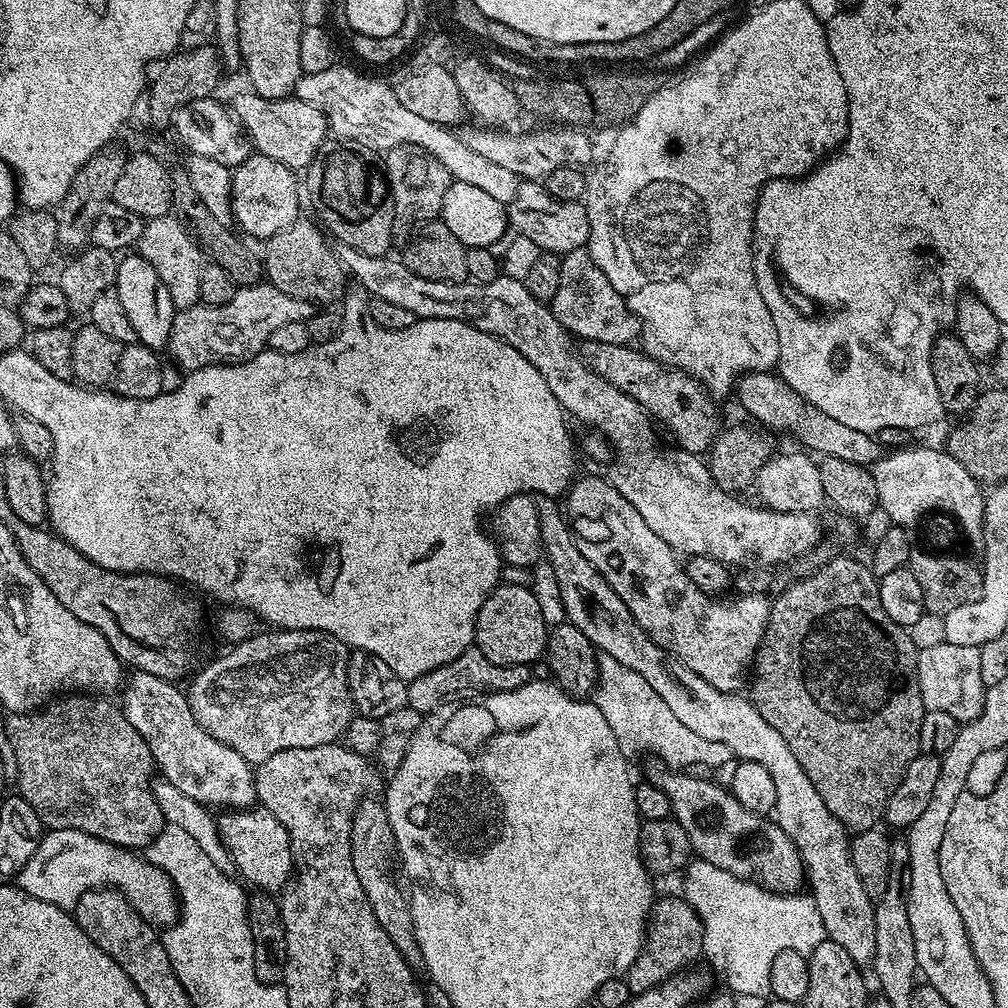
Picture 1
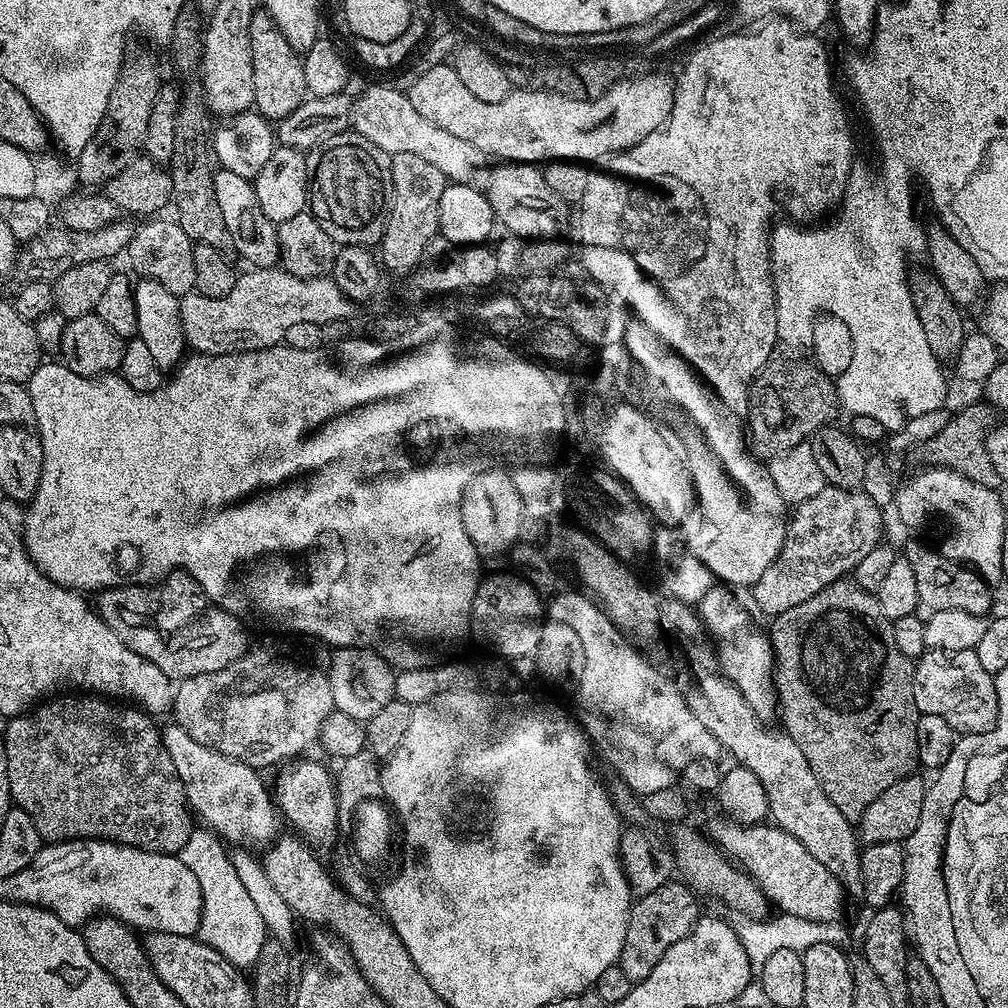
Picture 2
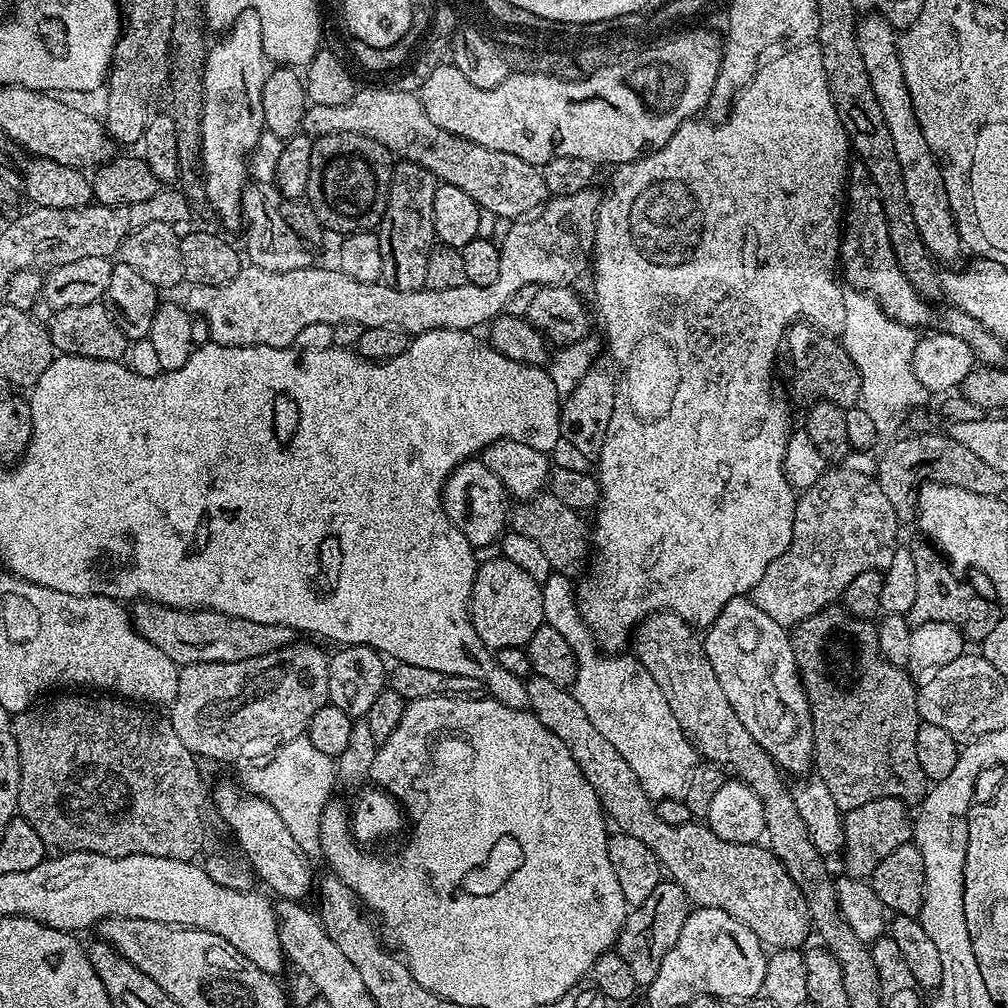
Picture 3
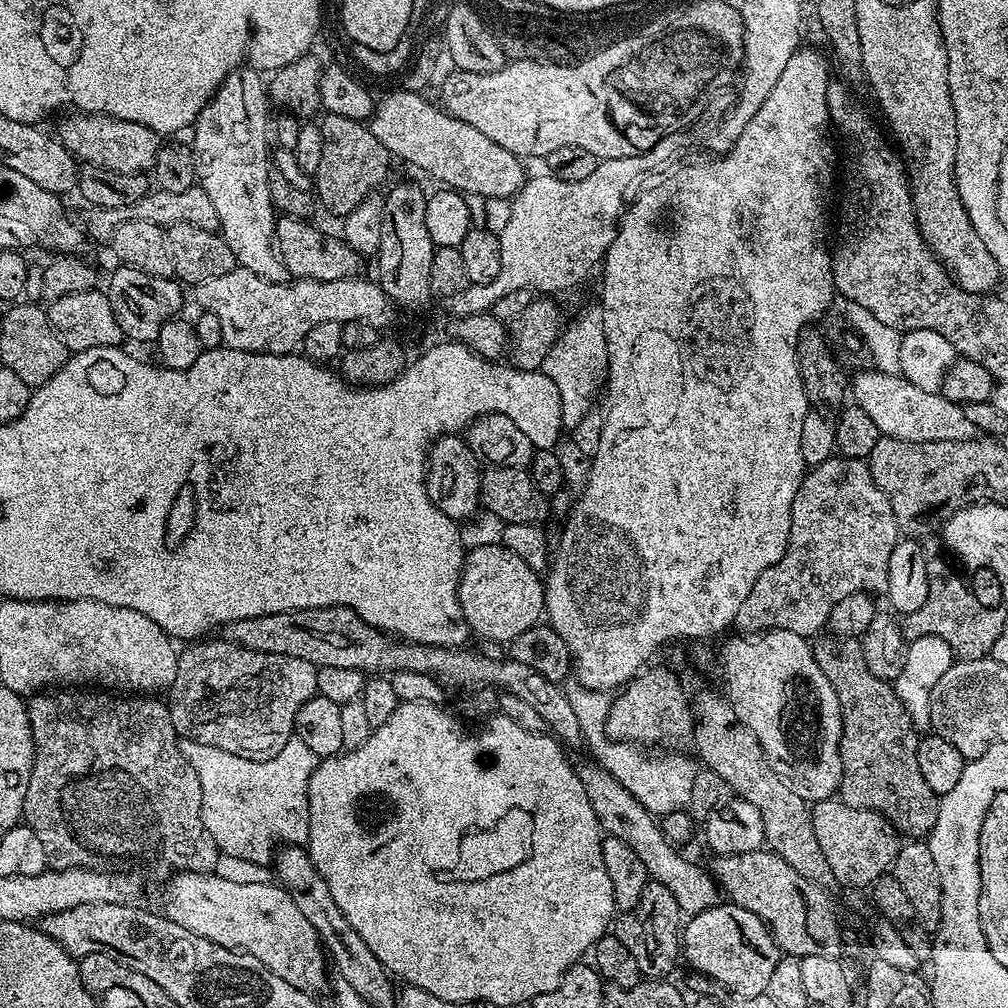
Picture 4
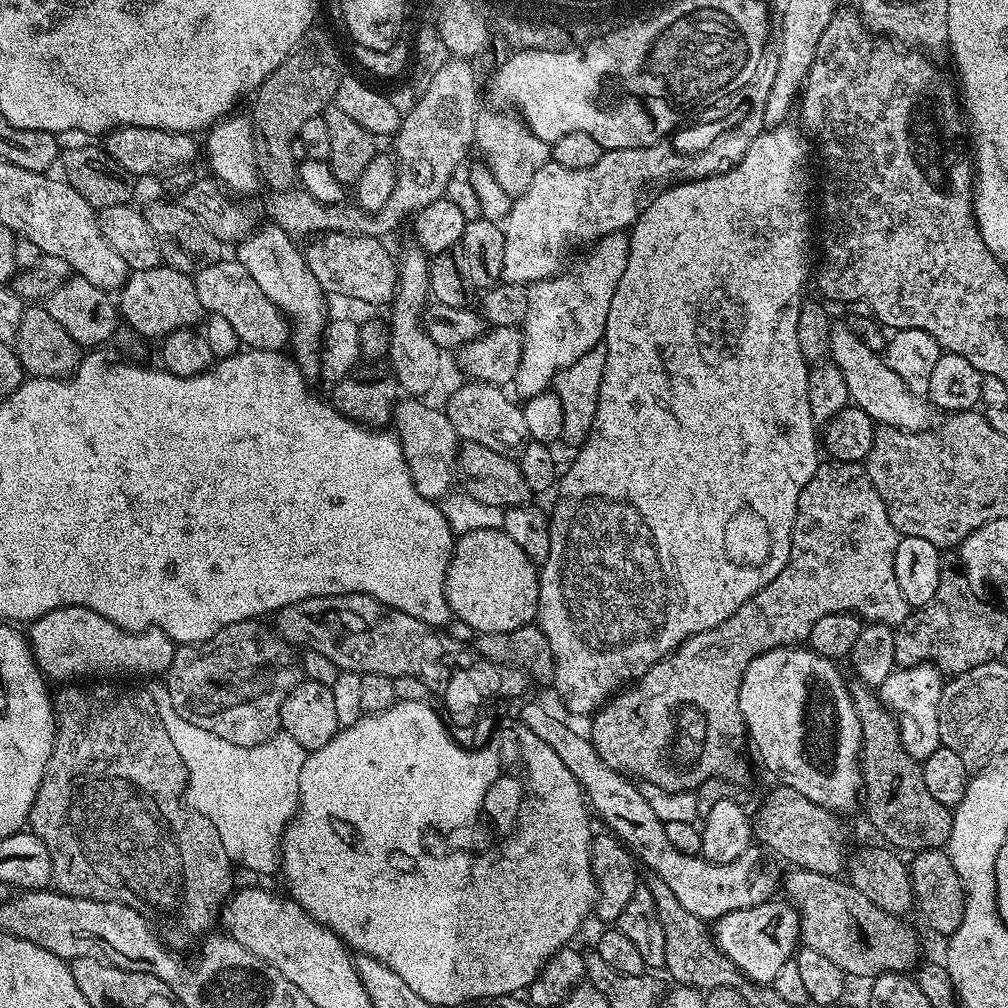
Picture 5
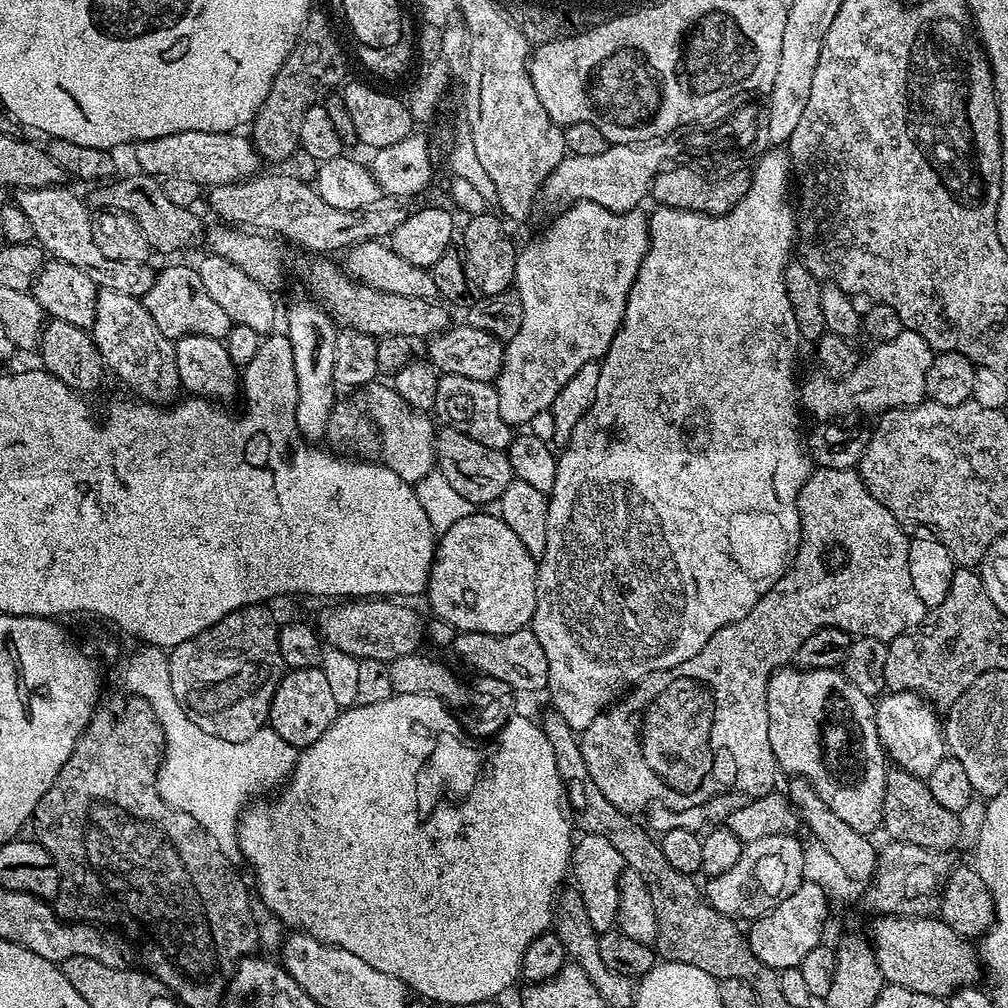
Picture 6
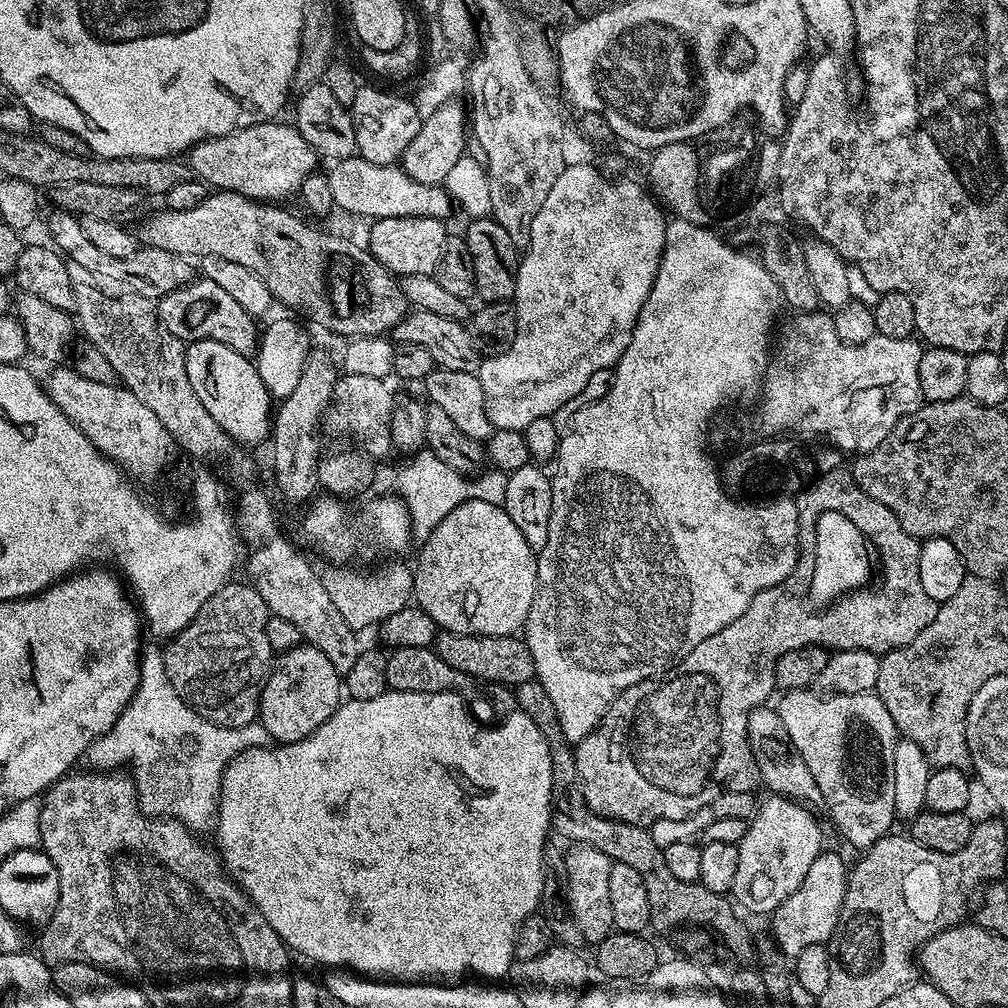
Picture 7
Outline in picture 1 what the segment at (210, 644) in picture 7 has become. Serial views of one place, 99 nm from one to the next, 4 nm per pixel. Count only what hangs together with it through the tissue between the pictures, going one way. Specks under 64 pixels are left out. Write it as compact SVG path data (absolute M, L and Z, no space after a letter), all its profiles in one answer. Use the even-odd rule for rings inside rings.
M286 628L283 630L264 631L268 632L263 632L263 630L257 631L248 640L241 640L239 644L231 645L227 649L229 652L225 656L220 656L217 660L210 661L193 678L192 685L186 688L188 705L194 714L194 718L198 722L198 726L202 726L202 730L206 730L206 734L218 738L218 742L230 746L230 750L238 750L238 754L242 754L242 758L246 758L248 763L253 766L266 762L266 758L270 758L270 754L278 754L282 750L309 748L310 746L326 746L327 744L337 743L343 737L346 726L352 721L354 715L352 695L348 689L348 658L350 649L347 644L344 644L330 634L319 632L318 630Z

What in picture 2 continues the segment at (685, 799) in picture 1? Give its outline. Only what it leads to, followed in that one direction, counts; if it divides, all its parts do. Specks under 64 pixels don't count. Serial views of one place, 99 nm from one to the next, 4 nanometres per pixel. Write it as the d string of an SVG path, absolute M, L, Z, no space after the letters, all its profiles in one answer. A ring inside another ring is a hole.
M716 814L706 827L706 835L736 867L744 869L755 880L769 901L780 907L777 909L781 913L803 920L836 922L841 919L846 898L843 885L786 830L768 822L737 824L723 814Z

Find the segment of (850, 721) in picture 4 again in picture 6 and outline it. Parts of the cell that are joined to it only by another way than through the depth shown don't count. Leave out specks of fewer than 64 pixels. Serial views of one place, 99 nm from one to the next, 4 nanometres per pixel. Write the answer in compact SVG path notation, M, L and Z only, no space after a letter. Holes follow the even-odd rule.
M893 767L891 771L888 773L888 777L886 778L886 794L884 795L884 801L882 802L882 818L884 819L882 828L883 831L888 831L887 834L893 840L901 840L902 842L910 842L910 846L922 846L923 848L929 848L931 852L939 852L941 854L947 853L949 850L947 848L952 848L956 843L960 840L960 819L961 817L957 815L955 812L951 812L950 810L946 810L946 806L941 806L936 799L934 799L934 794L930 794L930 790L928 789L927 783L921 777L914 776L907 772L906 770L902 770L898 767Z

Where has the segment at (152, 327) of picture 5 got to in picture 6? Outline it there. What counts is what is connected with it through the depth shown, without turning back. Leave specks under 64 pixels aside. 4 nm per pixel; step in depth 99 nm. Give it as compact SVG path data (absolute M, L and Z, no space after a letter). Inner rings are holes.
M172 264L169 268L160 268L156 281L146 295L142 297L150 318L154 318L158 330L174 342L183 336L209 336L215 340L224 340L227 332L234 328L232 319L210 298L206 286L202 286L199 267L188 264Z

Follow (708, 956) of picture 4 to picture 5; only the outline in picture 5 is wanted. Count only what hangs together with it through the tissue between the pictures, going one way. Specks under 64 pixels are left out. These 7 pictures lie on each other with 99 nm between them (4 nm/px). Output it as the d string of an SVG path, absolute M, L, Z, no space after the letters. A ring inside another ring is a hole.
M773 898L746 910L734 910L714 924L717 947L728 960L734 962L741 977L751 980L753 984L771 986L778 969L795 957L801 943L799 913L791 903L779 904L778 901Z

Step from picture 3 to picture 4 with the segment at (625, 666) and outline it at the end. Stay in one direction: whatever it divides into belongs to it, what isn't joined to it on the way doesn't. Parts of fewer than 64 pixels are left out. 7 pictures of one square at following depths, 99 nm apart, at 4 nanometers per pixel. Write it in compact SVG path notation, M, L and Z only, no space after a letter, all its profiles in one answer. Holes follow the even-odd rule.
M573 683L573 688L567 689L570 706L574 706L574 714L578 718L578 726L583 743L593 752L600 767L605 768L646 810L659 818L666 814L683 812L688 808L690 794L693 793L694 778L698 764L691 756L679 756L676 752L668 752L665 756L647 756L645 749L639 744L629 744L626 740L613 740L604 728L604 719L608 716L610 696L608 692L593 692L579 684Z

